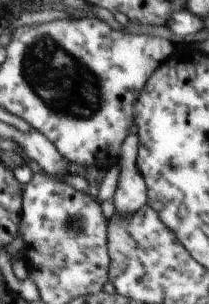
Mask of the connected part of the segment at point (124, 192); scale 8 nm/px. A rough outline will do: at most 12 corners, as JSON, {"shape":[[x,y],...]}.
{"shape":[[129,134],[119,150],[114,210],[133,214],[145,204],[136,167],[140,138]]}

